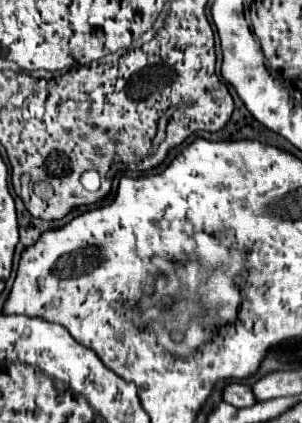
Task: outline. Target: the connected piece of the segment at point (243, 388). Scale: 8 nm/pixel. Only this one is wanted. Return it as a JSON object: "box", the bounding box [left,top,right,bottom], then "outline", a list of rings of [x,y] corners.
{"box":[223,383,255,407],"outline":[[[231,383],[225,387],[223,391],[223,399],[227,403],[231,403],[233,407],[251,407],[255,405],[255,393],[251,393],[251,387],[249,385],[243,385],[243,383]]]}

